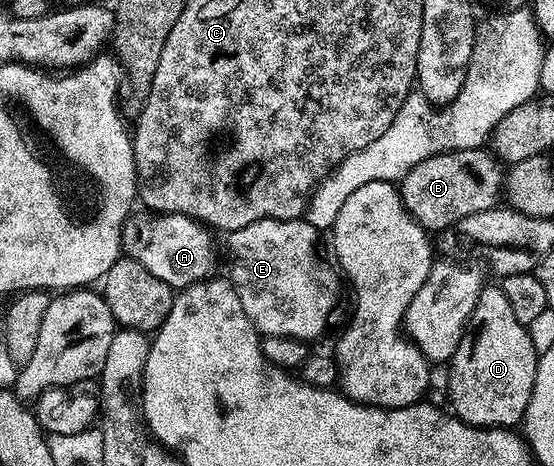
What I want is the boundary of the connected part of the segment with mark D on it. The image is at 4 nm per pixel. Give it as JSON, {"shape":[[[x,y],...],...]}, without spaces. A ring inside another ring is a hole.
{"shape":[[[488,283],[485,284],[484,290],[478,295],[478,303],[474,307],[474,311],[470,315],[468,325],[464,329],[462,339],[458,343],[458,347],[454,351],[452,360],[447,366],[448,369],[448,401],[452,404],[451,412],[459,417],[466,425],[477,425],[480,429],[506,429],[509,427],[516,427],[523,422],[524,412],[530,403],[530,395],[534,391],[534,379],[536,378],[536,363],[538,354],[534,343],[528,334],[528,326],[518,323],[518,319],[514,316],[514,311],[510,308],[510,303],[506,299],[506,295],[502,295],[499,284]]]}

